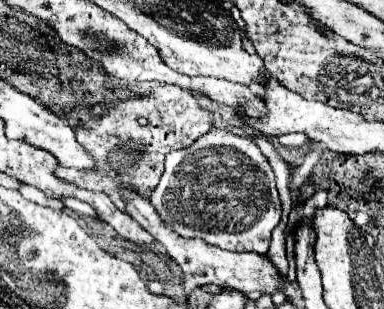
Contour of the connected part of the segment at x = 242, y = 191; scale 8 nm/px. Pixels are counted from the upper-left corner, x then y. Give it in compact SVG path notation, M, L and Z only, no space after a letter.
M209 130L185 150L169 152L159 186L149 196L165 226L185 238L205 238L233 252L267 254L271 232L281 220L273 170L263 152L243 136Z

